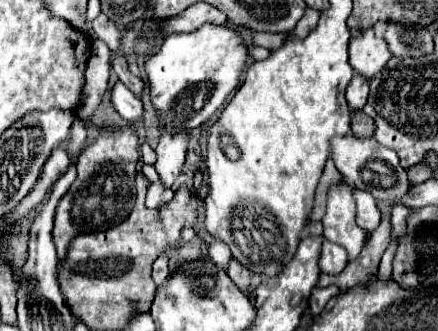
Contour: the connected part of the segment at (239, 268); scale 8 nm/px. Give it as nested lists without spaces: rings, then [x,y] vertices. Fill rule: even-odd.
[[[232,260],[230,266],[228,266],[228,276],[230,280],[246,294],[250,294],[250,272],[238,262],[238,260]]]

